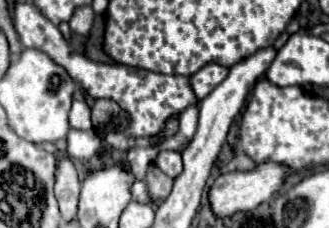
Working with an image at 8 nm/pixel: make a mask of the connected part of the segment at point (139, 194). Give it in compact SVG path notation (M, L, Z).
M135 179L133 181L133 185L131 185L131 201L141 201L145 205L153 205L153 199L149 197L145 179Z

